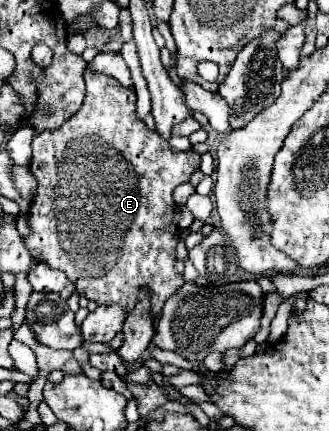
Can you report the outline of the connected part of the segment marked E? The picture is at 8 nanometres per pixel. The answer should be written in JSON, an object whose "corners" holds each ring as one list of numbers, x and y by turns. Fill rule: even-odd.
{"corners":[[85,71,85,83,87,83,87,95,85,95,85,101,81,105,81,109,69,117,69,121,63,123,63,127,59,129,51,129,51,131,41,131,35,135,33,139,33,159,31,159,31,173,35,175,37,179,37,193,29,205,29,215,27,215,27,225,31,229,31,233,27,237,23,237,23,243,25,247,29,249,31,257,35,261,41,261,41,263,47,263,51,269,59,269,67,275,67,279,75,285,77,293,87,297,89,301,95,301,97,305,121,305,127,313,131,313,131,309,137,305,139,301,139,293,143,289,147,289,151,293,151,309,161,309,165,305,165,301,177,293,181,287,183,287,183,277,179,277,173,269,173,263,177,259,175,255,175,245,179,241,179,227,175,225,173,217,175,217,175,199,173,199,173,189,181,183,187,183,193,169,199,167,199,153,195,151,171,151,167,141,157,133,157,131,151,131,137,115,135,115,135,95,125,89,119,81,115,81,115,77,109,77,109,75,101,75,101,73,93,73,93,71]]}

